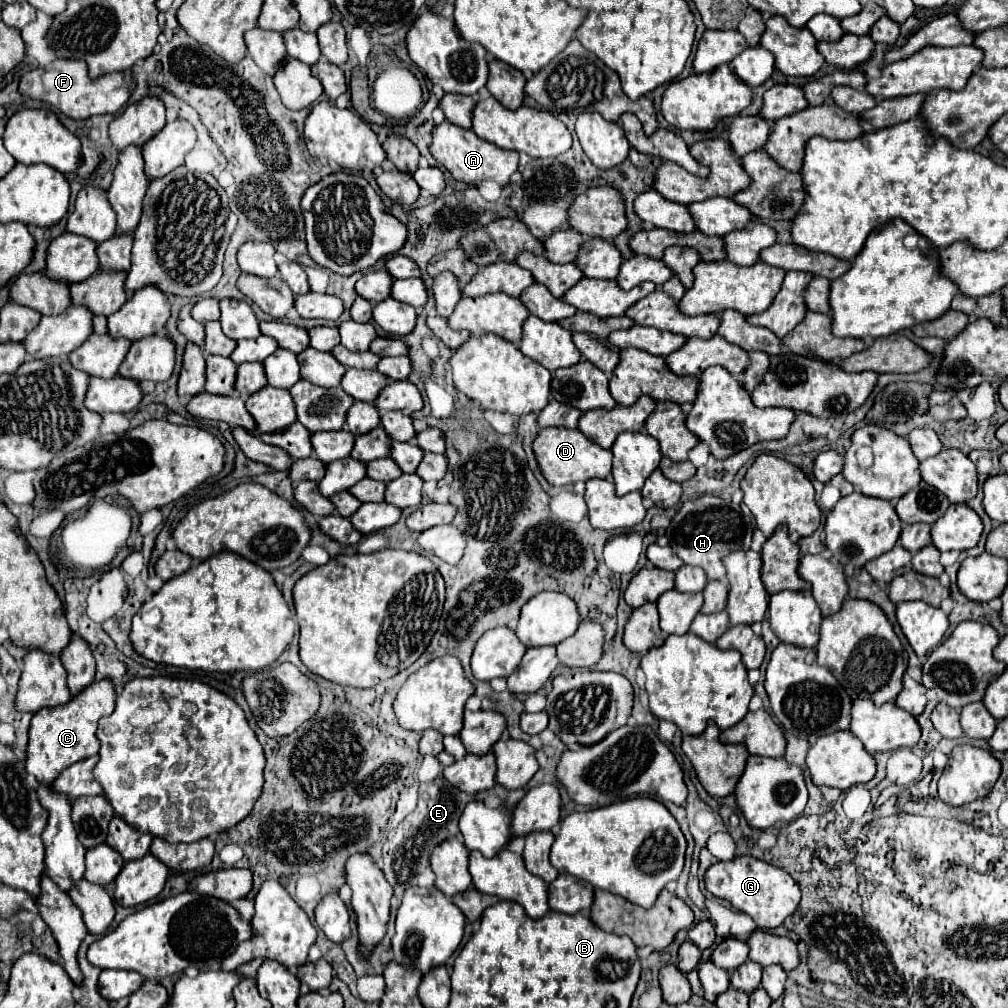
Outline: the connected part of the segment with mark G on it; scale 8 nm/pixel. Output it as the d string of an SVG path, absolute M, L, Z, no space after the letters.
M735 855L729 863L713 863L705 871L705 887L715 897L725 899L739 911L751 915L757 927L765 931L779 927L783 919L797 909L801 899L801 889L789 873L751 855Z

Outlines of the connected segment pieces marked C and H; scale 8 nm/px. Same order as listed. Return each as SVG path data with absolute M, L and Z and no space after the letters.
M91 683L81 695L73 695L65 707L45 707L37 711L29 727L29 747L25 769L37 777L39 783L53 783L61 769L87 759L99 751L97 721L103 715L111 715L115 707L113 683Z
M715 495L685 501L665 531L669 547L683 559L683 563L701 567L709 579L725 577L723 557L733 551L747 551L751 547L751 535L751 517L745 513L745 509Z

